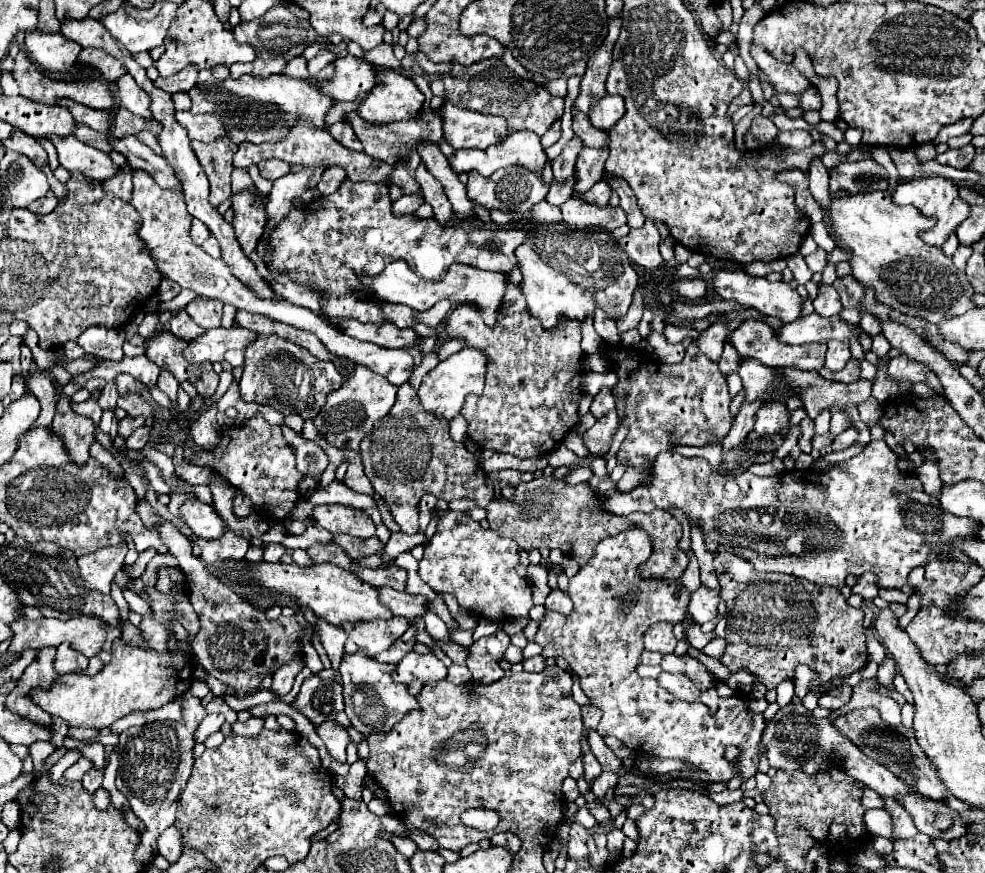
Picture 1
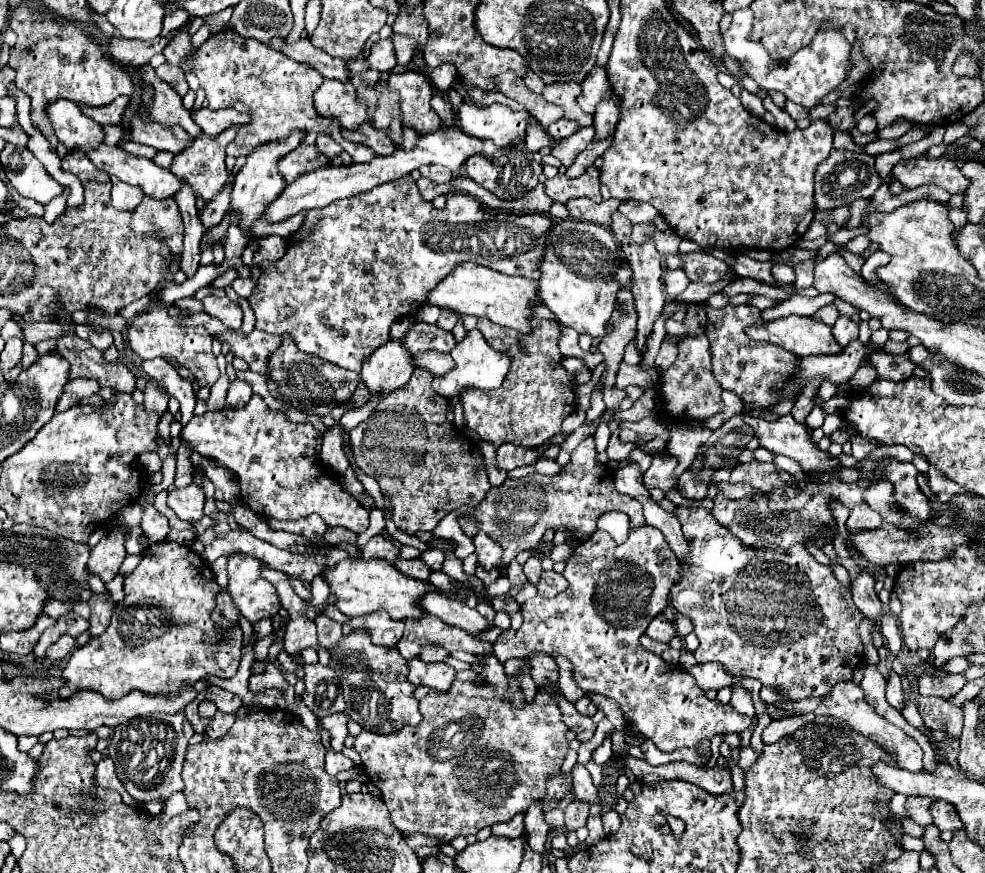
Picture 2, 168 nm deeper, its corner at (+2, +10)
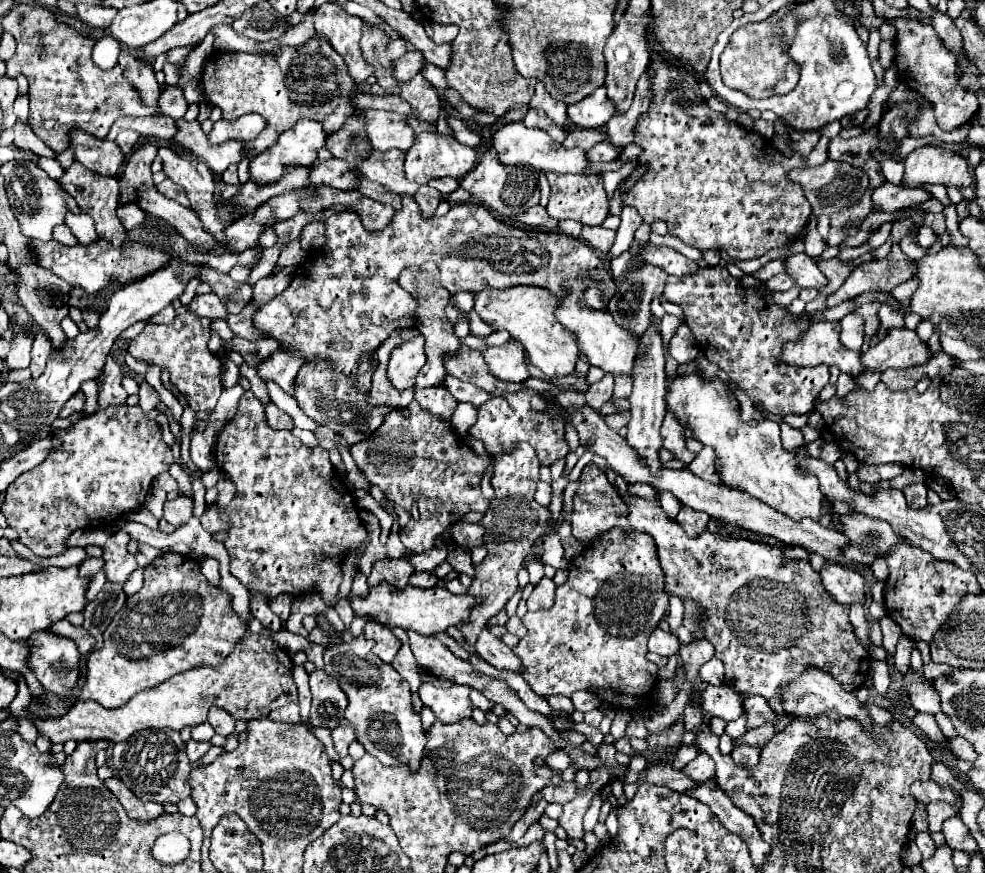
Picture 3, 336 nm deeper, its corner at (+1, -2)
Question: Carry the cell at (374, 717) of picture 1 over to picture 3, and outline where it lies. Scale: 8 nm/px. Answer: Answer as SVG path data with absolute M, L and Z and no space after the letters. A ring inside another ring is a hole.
M357 637L349 645L335 645L325 651L323 669L331 679L339 683L339 687L347 695L349 705L345 709L345 721L355 729L357 741L367 749L367 753L375 755L383 765L403 761L415 771L425 747L421 717L413 709L411 689L407 687L407 683L387 663L377 659L371 653L371 647L373 641L367 641L365 637ZM375 665L379 669L373 669ZM381 687L385 687L385 691Z

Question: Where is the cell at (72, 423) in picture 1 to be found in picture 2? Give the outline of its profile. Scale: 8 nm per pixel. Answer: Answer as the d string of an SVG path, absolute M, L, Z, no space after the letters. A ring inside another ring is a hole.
M72 379L66 387L64 387L64 393L56 405L56 411L66 411L74 405L78 405L80 399L84 397L90 397L94 393L98 393L98 383L94 379Z

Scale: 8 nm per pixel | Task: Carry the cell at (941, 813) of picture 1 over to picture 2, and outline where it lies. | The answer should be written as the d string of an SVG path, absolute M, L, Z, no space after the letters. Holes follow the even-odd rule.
M944 801L932 803L932 817L934 817L934 825L940 831L956 831L956 829L964 827L956 809L950 803L944 803Z

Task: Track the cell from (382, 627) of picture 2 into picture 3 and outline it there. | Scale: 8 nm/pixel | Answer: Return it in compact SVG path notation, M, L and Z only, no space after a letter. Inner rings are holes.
M367 623L365 629L363 629L365 637L367 639L373 639L375 641L375 647L373 647L373 653L383 659L385 663L391 663L395 653L399 651L401 647L401 641L393 635L393 631L381 623Z

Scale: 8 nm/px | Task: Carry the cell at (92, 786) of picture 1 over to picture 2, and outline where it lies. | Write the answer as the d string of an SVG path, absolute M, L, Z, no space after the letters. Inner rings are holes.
M110 757L102 759L98 765L96 765L96 781L102 785L102 787L110 787L114 791L118 791L124 799L126 805L142 805L138 803L136 799L132 799L132 795L128 795L128 791L124 789L124 785L120 783L120 779L116 777L116 771L114 771L114 763Z

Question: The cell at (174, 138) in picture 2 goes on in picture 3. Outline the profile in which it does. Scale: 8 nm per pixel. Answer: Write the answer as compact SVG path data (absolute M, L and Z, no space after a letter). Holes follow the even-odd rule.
M159 147L159 157L167 177L173 179L173 183L185 187L189 201L193 203L193 211L199 215L205 231L215 239L221 239L221 231L227 225L217 219L213 171L209 171L209 167L193 153L181 155L171 147Z

